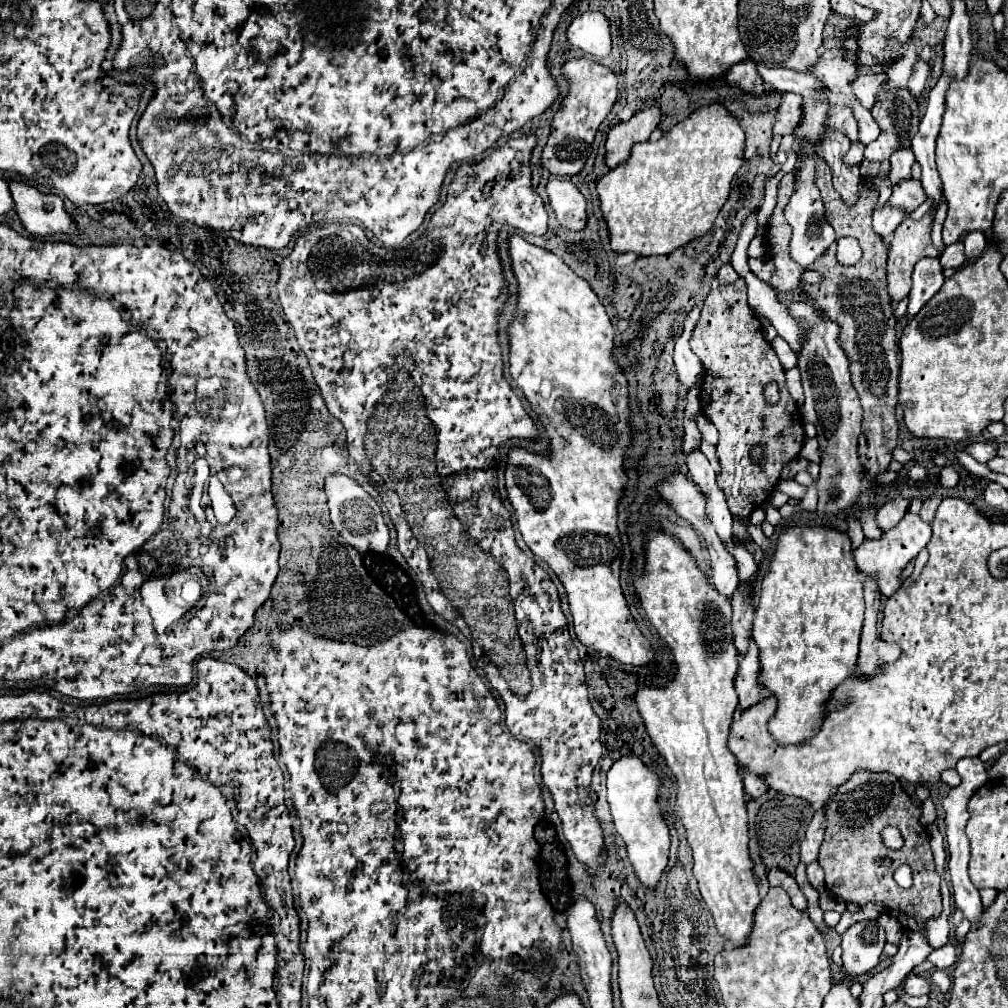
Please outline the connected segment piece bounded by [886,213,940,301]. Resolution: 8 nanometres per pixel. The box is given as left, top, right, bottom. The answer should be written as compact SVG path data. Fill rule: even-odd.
M926 213L920 221L912 221L910 217L906 217L902 225L898 225L898 229L894 231L886 263L888 293L894 301L900 301L910 293L912 285L910 275L916 261L928 255L930 257L940 255L930 241L930 231L932 231L930 213Z

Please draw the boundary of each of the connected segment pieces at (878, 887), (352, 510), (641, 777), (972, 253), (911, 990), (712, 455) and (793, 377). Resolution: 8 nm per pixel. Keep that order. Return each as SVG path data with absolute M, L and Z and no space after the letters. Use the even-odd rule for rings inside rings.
M858 769L852 777L838 787L838 791L826 801L826 833L820 847L818 863L826 871L826 889L844 899L846 903L866 905L878 903L898 919L906 931L926 933L928 921L942 915L942 893L940 877L936 873L932 853L928 847L928 835L920 823L922 809L910 799L902 789L902 783L892 773L874 773ZM884 827L898 827L906 835L906 845L900 851L912 851L910 865L914 869L914 883L910 889L902 889L894 881L896 871L896 851L886 847L882 841ZM890 857L892 865L882 867L880 859Z
M328 475L326 477L326 495L328 495L328 507L330 507L330 519L338 533L360 553L372 551L372 553L386 553L390 547L390 531L386 523L382 521L382 511L376 507L378 503L374 497L370 497L354 479L346 475Z
M620 757L608 771L608 805L614 817L616 833L624 839L628 859L634 867L634 873L644 889L654 891L662 871L668 865L670 851L670 833L668 825L662 819L662 811L656 803L660 779L648 771L648 767L638 757Z
M972 231L966 235L964 239L964 255L966 255L966 261L972 261L976 259L978 255L982 255L982 251L986 249L986 237L982 231Z
M914 975L914 977L908 977L908 979L904 981L904 991L906 991L908 995L914 995L914 997L916 997L916 995L926 995L926 993L930 991L930 985L928 985L926 979Z
M702 440L700 449L706 455L716 474L720 473L720 463L716 455L716 446Z
M792 367L792 369L786 371L786 385L788 385L788 391L790 391L790 395L794 397L794 401L796 401L798 405L802 405L804 393L802 393L802 383L800 383L800 373L798 373L796 367Z

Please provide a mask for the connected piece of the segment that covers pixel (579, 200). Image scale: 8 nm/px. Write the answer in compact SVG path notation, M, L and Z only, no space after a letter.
M552 179L546 185L550 205L562 227L580 231L586 225L586 201L576 185L568 179Z

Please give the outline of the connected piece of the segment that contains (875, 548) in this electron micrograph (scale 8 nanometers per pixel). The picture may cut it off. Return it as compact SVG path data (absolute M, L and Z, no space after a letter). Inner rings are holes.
M906 515L894 529L886 531L882 535L882 539L866 539L856 551L854 551L854 559L858 563L858 567L866 573L866 575L872 575L876 579L876 583L880 585L880 593L890 597L890 593L898 591L900 585L902 585L902 579L900 579L900 573L902 569L908 565L910 559L914 559L920 549L926 547L926 543L930 541L930 533L932 533L932 527L926 525L918 515Z

